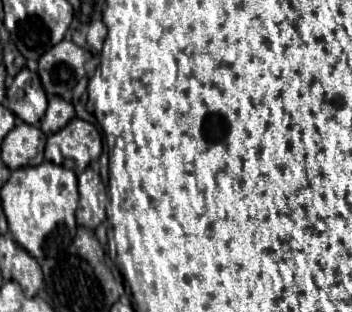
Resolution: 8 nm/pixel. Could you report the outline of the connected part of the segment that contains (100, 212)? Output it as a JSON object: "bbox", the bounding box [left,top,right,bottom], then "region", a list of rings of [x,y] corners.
{"bbox":[76,168,107,228],"region":[[[86,168],[78,176],[78,190],[80,190],[80,204],[76,210],[76,222],[86,228],[96,228],[106,218],[104,200],[107,189],[99,174],[92,168]]]}

